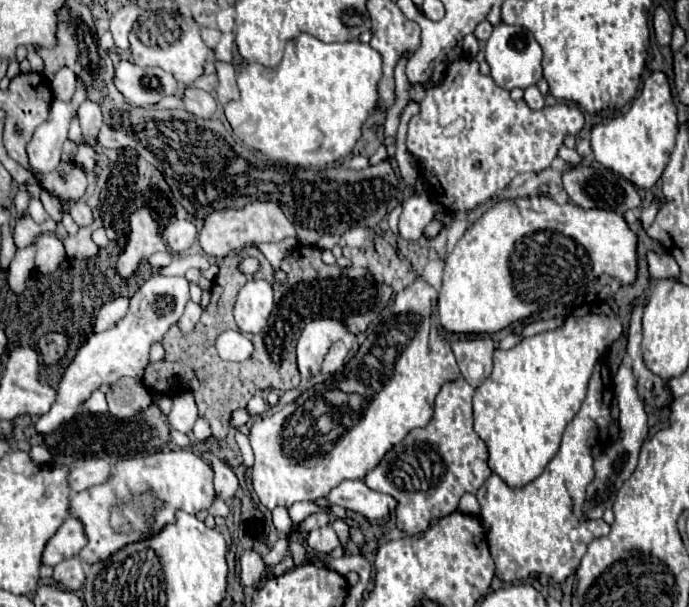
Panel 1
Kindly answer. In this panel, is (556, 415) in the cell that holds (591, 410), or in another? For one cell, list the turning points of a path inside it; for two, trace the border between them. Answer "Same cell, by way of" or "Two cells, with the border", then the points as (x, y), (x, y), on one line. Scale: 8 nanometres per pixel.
Two cells, with the border (555, 455), (559, 451), (562, 435), (567, 424), (573, 420), (575, 414), (579, 412), (585, 401), (587, 386), (593, 371)

